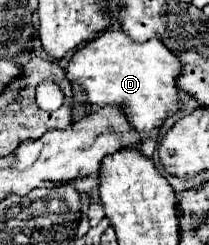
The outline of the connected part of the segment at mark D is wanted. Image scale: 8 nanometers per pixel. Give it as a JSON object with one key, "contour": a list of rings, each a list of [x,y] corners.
{"contour":[[[107,29],[99,33],[91,43],[85,43],[73,53],[65,69],[65,77],[69,79],[69,83],[81,87],[85,99],[93,107],[123,107],[131,125],[143,135],[141,153],[145,157],[151,157],[163,121],[179,109],[175,83],[175,79],[179,77],[179,67],[179,59],[159,39],[135,43],[123,31]]]}

